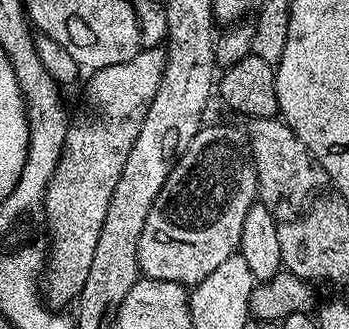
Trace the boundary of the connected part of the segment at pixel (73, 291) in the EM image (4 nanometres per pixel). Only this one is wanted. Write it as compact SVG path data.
M160 46L157 48L143 48L129 62L119 62L117 66L105 66L94 69L87 80L87 104L91 107L91 117L88 120L79 120L70 125L65 138L63 153L59 159L57 170L49 182L46 194L43 195L41 212L47 215L47 232L51 235L51 252L45 256L45 279L41 284L41 292L46 303L56 310L66 309L66 304L74 305L78 301L81 290L85 286L85 278L89 278L89 269L93 263L93 253L97 250L97 238L101 238L101 226L105 226L105 213L109 211L109 198L113 198L113 190L117 187L117 178L121 178L121 170L125 170L125 158L129 158L129 150L133 150L133 142L137 142L137 134L141 134L141 122L145 122L145 114L149 114L149 106L153 102L153 97L157 94L157 86L161 86L161 74L165 74L167 65L167 49Z

